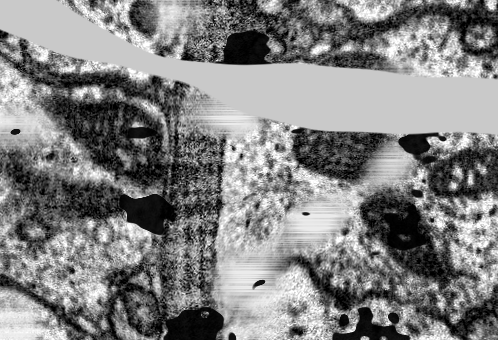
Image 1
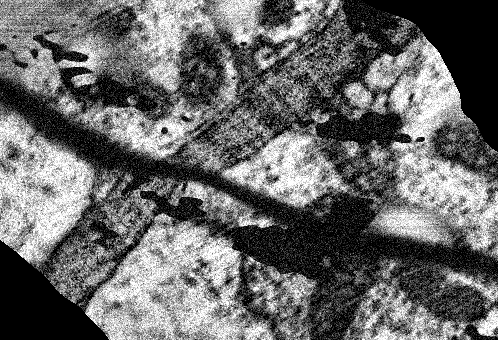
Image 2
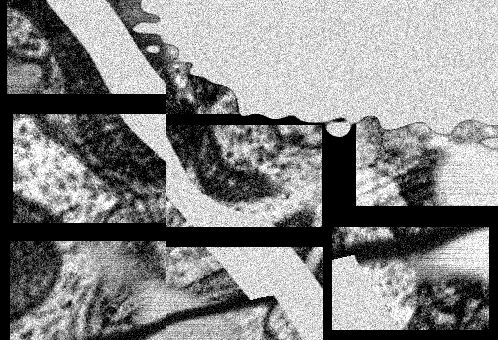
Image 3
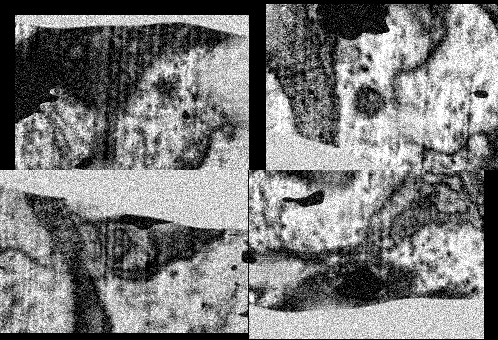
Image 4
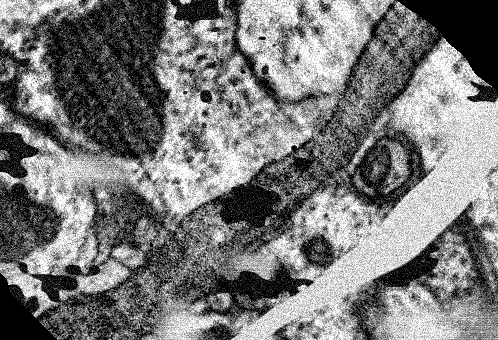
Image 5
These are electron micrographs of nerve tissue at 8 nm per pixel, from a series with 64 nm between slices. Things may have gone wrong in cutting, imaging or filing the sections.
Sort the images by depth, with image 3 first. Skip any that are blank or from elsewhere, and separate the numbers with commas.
3, 4, 5, 2, 1

